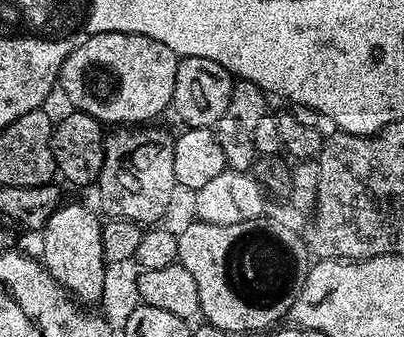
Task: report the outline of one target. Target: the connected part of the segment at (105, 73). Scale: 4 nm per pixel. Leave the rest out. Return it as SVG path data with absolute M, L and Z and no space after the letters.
M93 33L80 45L72 48L71 54L59 72L58 88L72 101L74 108L81 113L88 113L100 123L111 127L131 127L136 123L151 123L158 113L168 112L173 99L173 87L177 79L177 67L181 58L169 51L165 43L149 39L136 33Z

